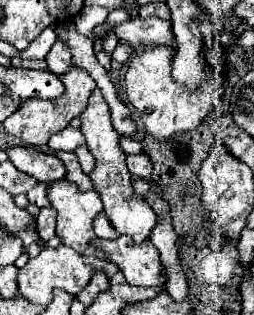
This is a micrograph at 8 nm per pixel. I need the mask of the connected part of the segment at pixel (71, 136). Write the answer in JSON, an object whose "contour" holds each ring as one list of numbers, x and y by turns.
{"contour":[[65,127,63,131,59,131,55,137,51,137,51,143,49,147,53,151,57,149,63,149,63,151,75,151,77,147,85,147,85,135,81,129,75,129,75,127]]}

